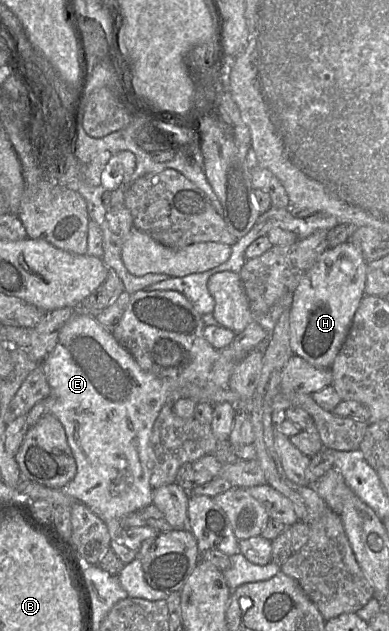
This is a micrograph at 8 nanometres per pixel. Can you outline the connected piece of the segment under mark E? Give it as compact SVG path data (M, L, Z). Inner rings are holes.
M77 312L61 327L56 346L41 365L50 386L49 397L53 399L49 413L63 425L77 467L73 480L60 488L60 491L85 504L103 520L111 540L116 539L122 530L121 517L153 504L153 489L150 485L153 470L150 438L154 422L163 406L180 398L192 398L196 402L212 404L233 404L234 398L239 396L228 387L181 386L144 371L112 333L96 321L95 315L85 312Z

